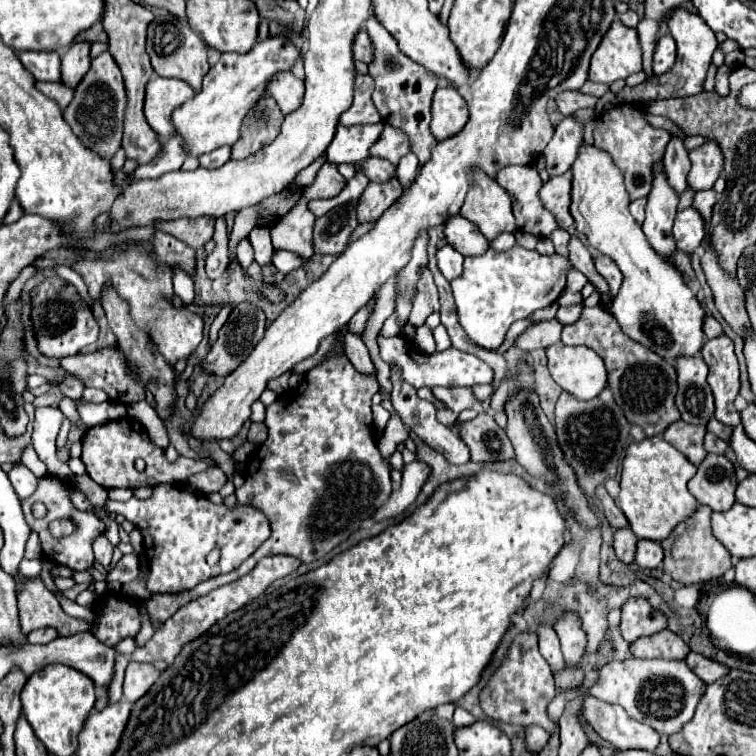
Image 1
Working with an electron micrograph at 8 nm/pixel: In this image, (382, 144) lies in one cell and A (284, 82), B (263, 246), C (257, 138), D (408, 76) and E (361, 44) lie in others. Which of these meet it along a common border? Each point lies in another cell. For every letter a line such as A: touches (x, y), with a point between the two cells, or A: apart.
A: apart
B: apart
C: apart
D: touches (402, 130)
E: apart

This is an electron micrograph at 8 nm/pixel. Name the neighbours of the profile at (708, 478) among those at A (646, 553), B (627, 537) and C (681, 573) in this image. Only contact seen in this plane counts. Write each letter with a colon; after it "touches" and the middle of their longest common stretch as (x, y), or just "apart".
A: apart
B: apart
C: touches (708, 506)

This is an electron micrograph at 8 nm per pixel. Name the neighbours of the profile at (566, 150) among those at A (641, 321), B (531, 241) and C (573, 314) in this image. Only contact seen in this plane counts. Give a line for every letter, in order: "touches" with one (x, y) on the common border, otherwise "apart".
A: touches (576, 156)
B: apart
C: apart

